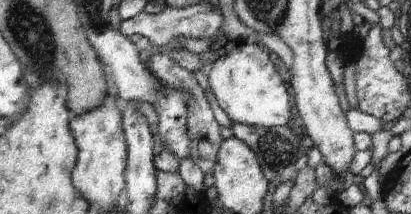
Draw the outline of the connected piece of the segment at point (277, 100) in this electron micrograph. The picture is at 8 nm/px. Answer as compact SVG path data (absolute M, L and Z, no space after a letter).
M245 41L236 44L210 65L206 75L209 89L232 121L265 128L289 125L289 93L269 58L269 52L261 44L246 44Z

